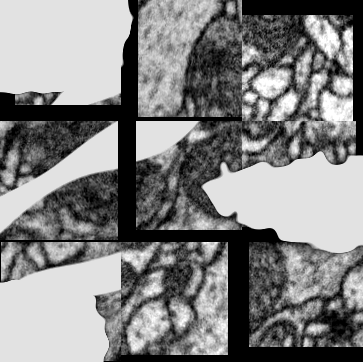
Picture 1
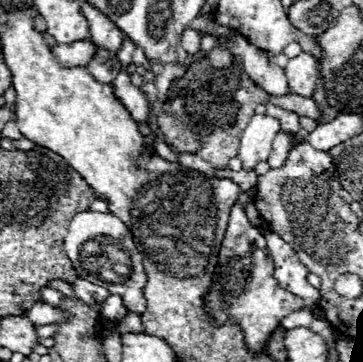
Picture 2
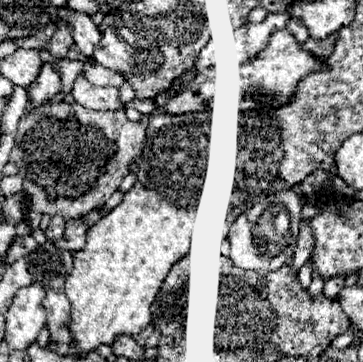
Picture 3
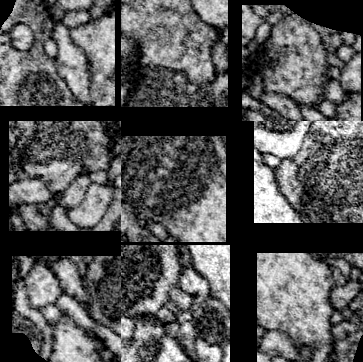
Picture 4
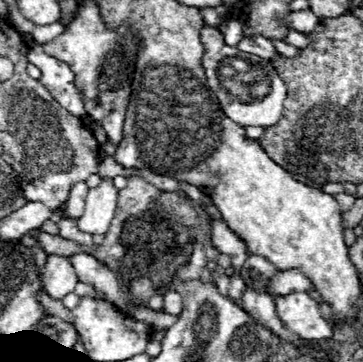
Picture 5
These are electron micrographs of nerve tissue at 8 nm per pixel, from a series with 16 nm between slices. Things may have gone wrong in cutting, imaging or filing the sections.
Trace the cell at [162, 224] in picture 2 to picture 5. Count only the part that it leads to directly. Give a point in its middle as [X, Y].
[174, 125]

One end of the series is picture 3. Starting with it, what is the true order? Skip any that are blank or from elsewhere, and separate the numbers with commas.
3, 4, 1, 5, 2

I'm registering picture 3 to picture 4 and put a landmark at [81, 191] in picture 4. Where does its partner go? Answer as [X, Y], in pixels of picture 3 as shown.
[106, 80]

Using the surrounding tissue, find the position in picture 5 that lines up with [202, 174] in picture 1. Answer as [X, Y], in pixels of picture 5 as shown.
[169, 154]

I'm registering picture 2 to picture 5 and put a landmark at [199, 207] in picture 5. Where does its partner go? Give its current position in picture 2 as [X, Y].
[158, 134]

